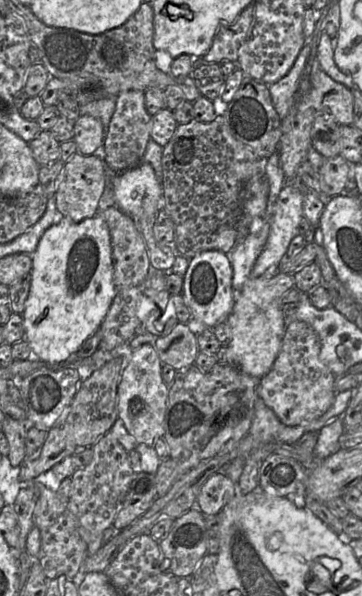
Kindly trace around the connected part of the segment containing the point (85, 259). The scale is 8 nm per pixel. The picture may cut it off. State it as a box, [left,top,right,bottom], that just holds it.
[22,215,117,365]

